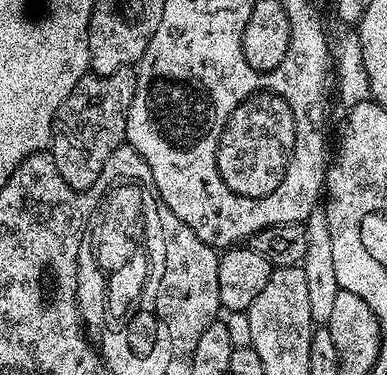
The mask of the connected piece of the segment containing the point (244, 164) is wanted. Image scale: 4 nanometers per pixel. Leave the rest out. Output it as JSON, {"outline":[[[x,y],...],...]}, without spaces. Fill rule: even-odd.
{"outline":[[[259,91],[236,107],[228,119],[226,130],[222,133],[222,142],[218,144],[218,170],[225,175],[224,181],[230,181],[233,193],[241,192],[246,197],[266,197],[284,183],[284,175],[290,171],[291,148],[298,140],[299,124],[294,119],[294,112],[278,94]]]}

